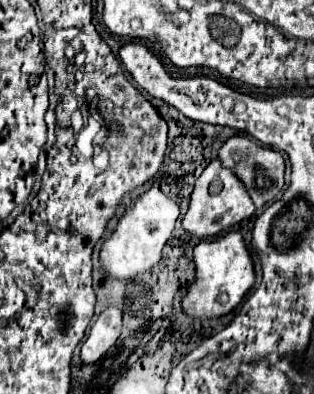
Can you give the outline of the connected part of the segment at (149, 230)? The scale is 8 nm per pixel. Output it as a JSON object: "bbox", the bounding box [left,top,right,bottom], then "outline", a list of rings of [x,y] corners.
{"bbox":[99,187,179,279],"outline":[[[151,187],[149,191],[141,193],[135,199],[135,203],[129,209],[125,209],[115,231],[103,241],[99,253],[103,269],[119,279],[131,279],[157,265],[161,261],[161,249],[169,239],[177,217],[179,217],[179,205],[171,201],[159,187]]]}

